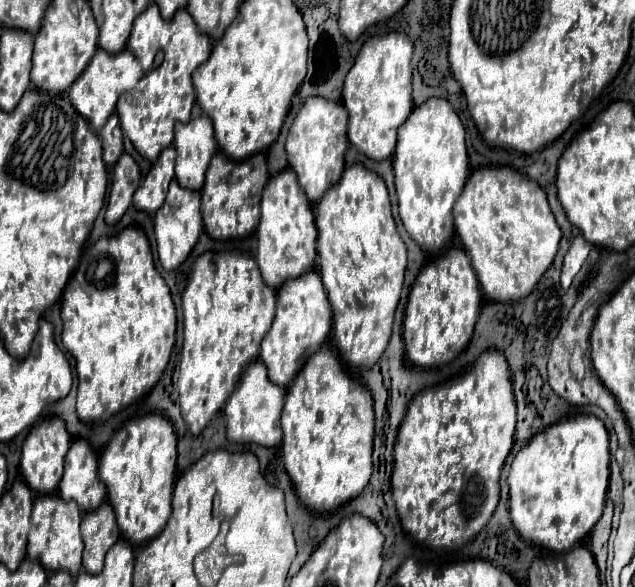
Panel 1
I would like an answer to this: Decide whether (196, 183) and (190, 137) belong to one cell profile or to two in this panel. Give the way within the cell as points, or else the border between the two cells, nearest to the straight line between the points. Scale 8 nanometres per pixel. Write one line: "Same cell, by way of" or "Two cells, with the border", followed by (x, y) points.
Same cell, by way of (195, 161)

